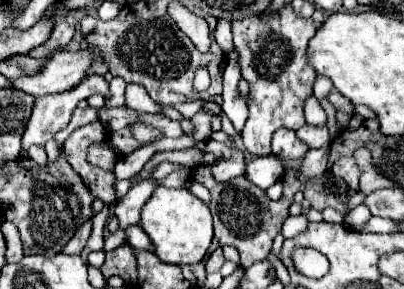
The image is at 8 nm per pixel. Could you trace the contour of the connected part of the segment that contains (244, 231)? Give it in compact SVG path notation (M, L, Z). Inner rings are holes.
M199 166L191 174L191 180L203 184L213 194L213 200L209 204L211 214L213 214L213 226L215 226L215 238L213 238L211 250L215 250L217 246L225 246L225 244L235 246L239 250L243 268L249 268L253 262L267 258L267 254L271 252L273 238L281 232L283 220L289 216L287 210L293 204L293 196L301 186L297 172L293 170L293 174L289 176L289 182L285 184L285 194L281 196L281 200L273 202L265 196L265 192L259 186L255 186L245 176L239 176L239 178L229 180L227 184L221 184L211 176L211 172L207 172L207 166Z

